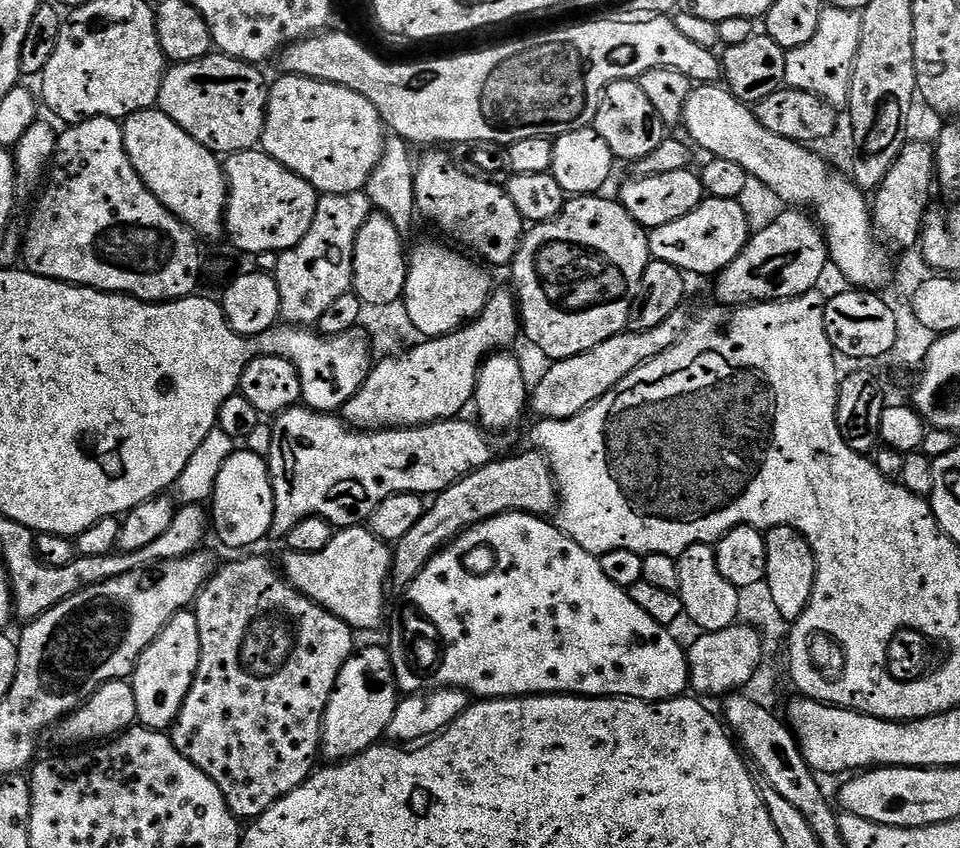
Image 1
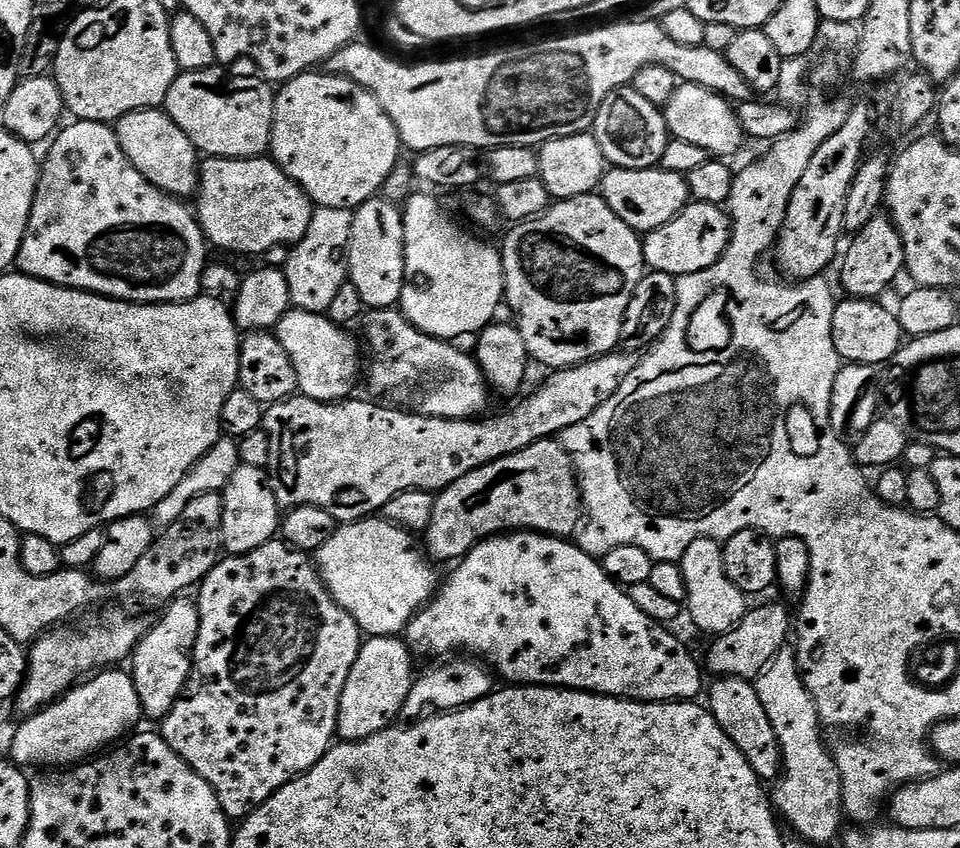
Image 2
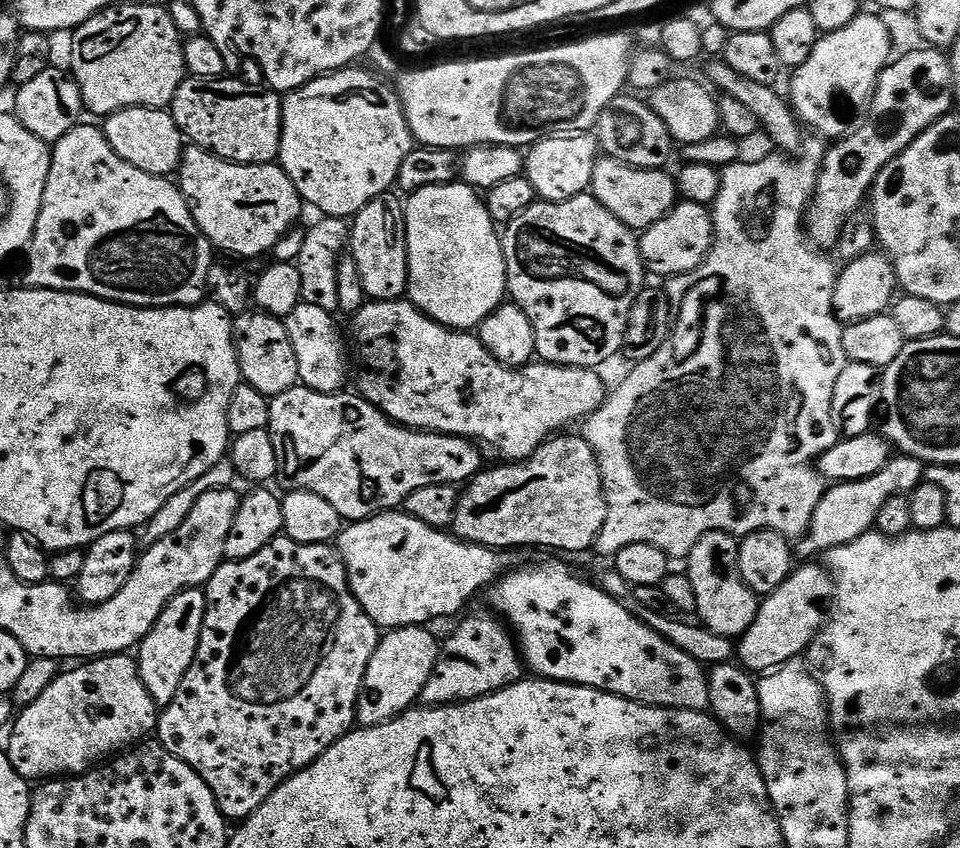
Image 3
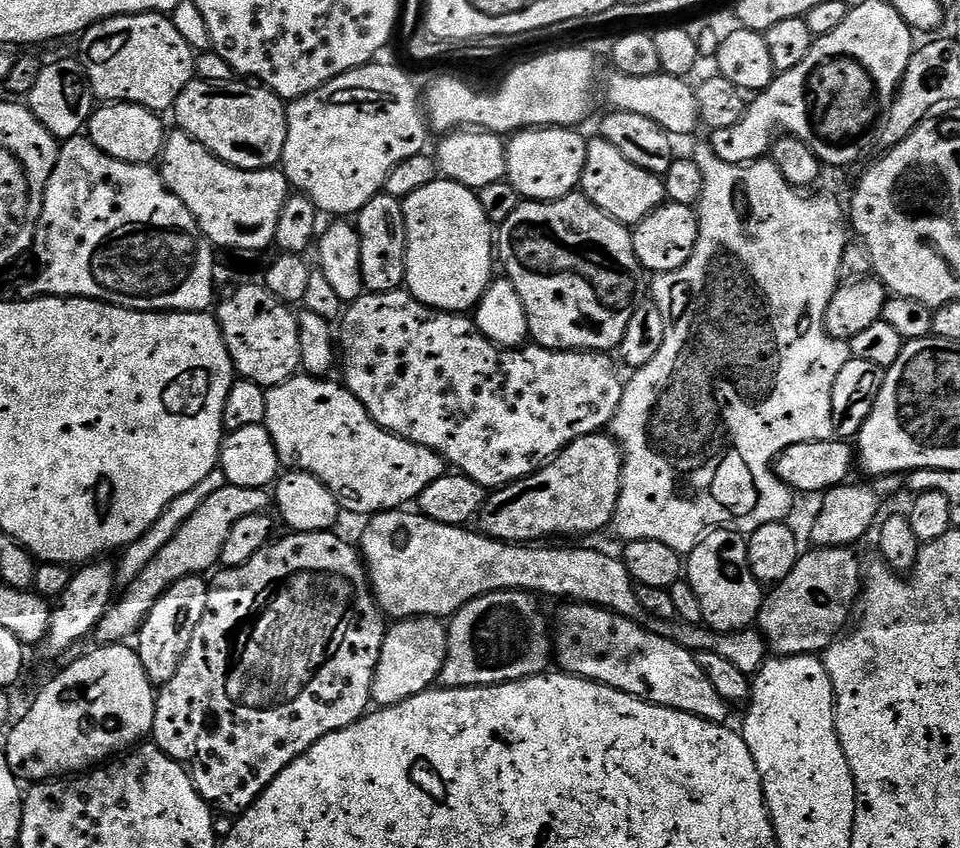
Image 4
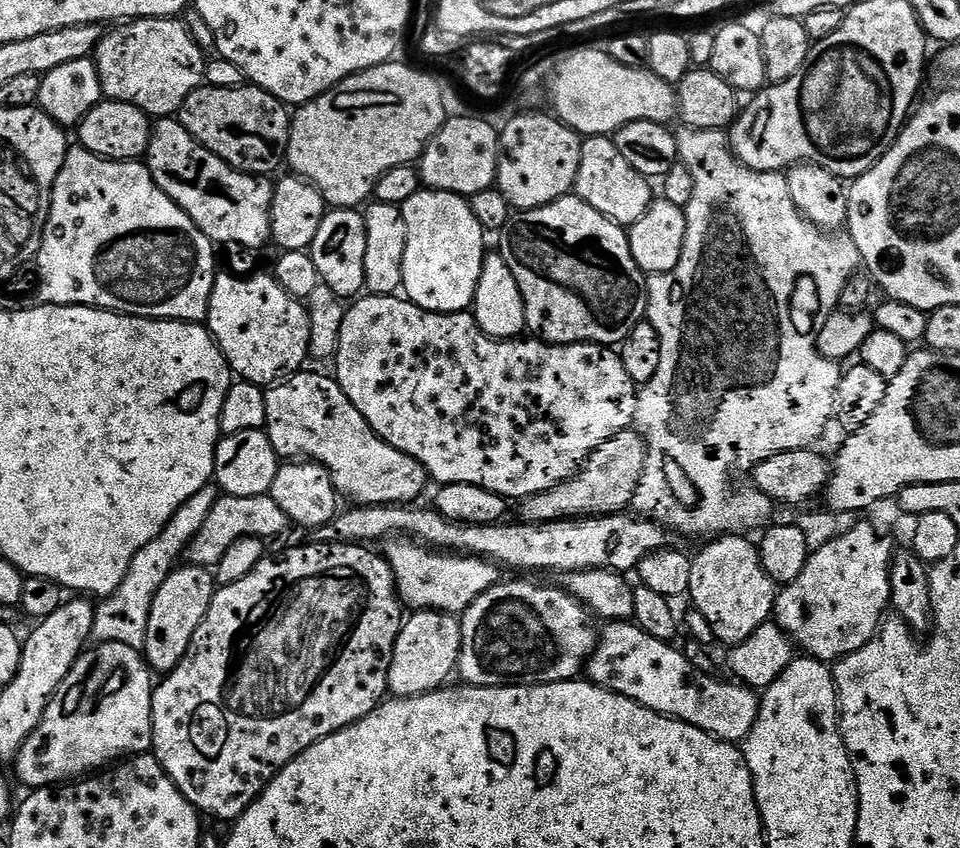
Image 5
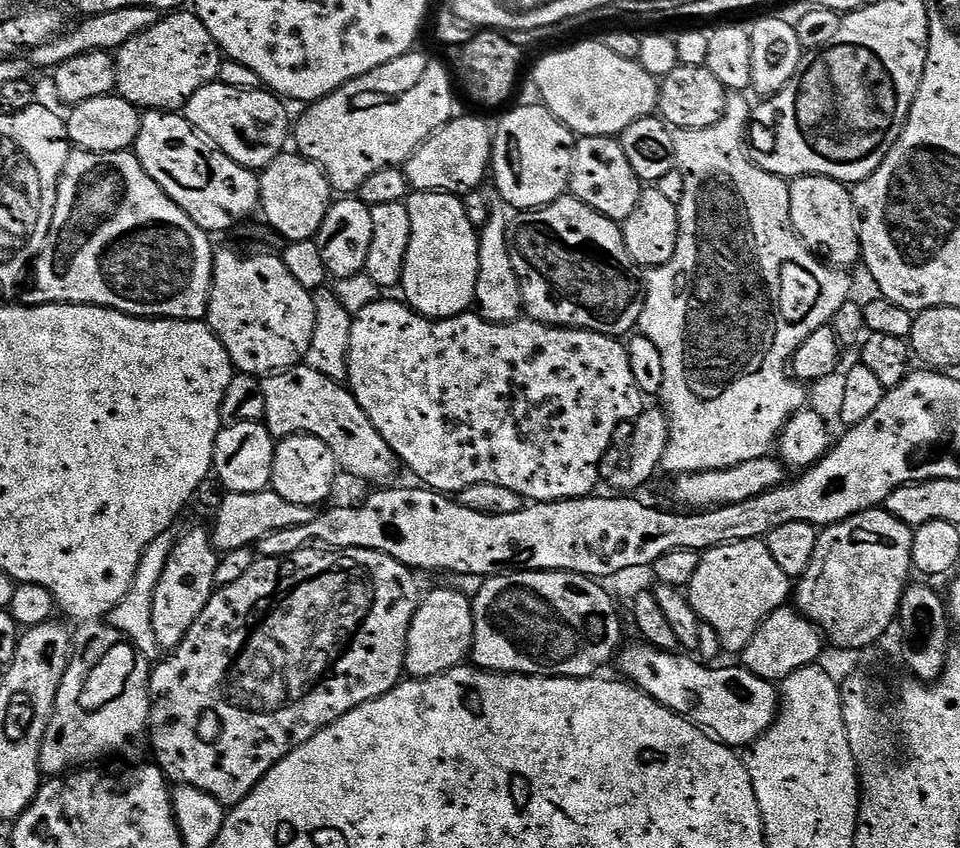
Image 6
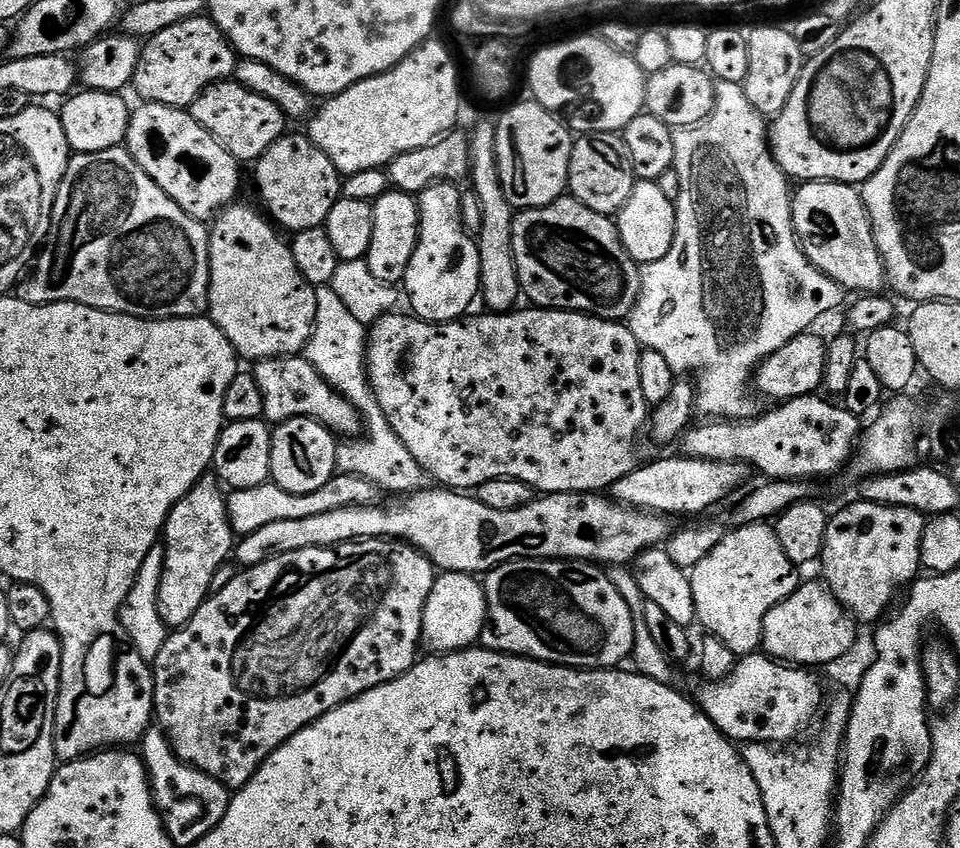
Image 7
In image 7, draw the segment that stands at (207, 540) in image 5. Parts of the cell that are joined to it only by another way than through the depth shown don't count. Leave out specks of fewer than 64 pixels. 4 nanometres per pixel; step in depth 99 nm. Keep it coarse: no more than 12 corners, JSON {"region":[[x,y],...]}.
{"region":[[337,474],[290,494],[269,482],[227,497],[233,533],[370,506],[380,489]]}

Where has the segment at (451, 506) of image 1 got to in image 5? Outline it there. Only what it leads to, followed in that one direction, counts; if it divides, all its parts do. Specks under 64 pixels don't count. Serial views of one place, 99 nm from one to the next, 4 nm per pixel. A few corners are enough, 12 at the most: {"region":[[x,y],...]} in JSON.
{"region":[[620,432],[570,479],[525,498],[526,524],[623,513],[644,437]]}

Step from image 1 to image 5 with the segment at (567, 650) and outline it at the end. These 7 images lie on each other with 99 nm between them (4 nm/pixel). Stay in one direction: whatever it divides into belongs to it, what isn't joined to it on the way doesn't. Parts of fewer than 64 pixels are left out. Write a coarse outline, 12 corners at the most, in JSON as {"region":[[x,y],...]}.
{"region":[[635,622],[603,625],[593,684],[743,742],[760,696]]}

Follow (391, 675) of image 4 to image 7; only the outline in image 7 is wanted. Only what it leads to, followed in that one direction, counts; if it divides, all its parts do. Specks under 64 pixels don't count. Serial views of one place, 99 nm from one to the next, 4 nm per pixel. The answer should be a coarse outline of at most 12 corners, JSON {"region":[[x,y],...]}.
{"region":[[440,572],[422,618],[436,654],[463,652],[488,623],[484,585]]}

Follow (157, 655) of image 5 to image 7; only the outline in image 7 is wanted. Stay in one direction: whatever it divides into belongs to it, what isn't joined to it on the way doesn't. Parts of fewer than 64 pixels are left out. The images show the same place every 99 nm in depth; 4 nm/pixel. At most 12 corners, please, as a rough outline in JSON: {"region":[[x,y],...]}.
{"region":[[205,478],[164,523],[158,614],[185,628],[234,552],[228,501]]}

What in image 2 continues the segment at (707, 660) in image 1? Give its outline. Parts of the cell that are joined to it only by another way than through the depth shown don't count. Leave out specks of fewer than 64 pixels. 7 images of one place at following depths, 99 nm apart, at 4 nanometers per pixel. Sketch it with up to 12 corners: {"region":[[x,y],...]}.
{"region":[[753,607],[708,648],[717,677],[755,681],[789,643],[794,616]]}

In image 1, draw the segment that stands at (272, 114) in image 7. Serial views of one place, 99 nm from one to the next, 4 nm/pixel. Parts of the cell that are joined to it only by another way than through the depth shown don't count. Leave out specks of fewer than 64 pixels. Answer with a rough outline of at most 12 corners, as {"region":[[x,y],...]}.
{"region":[[223,54],[172,64],[159,111],[214,153],[260,144],[270,84]]}

